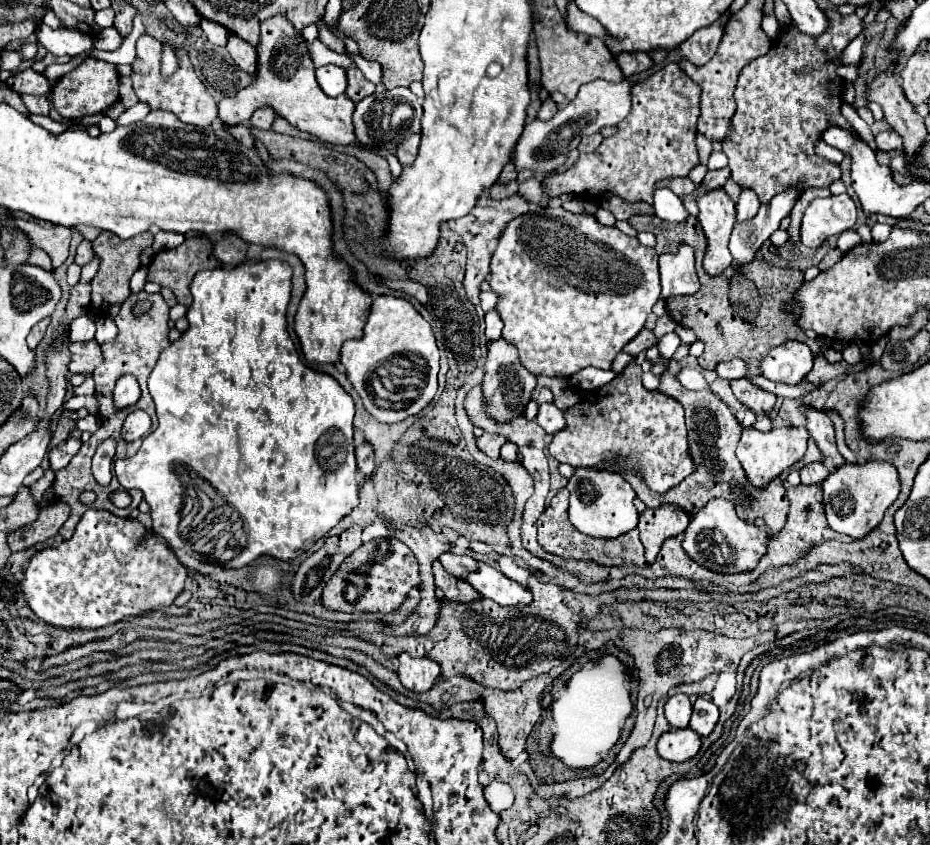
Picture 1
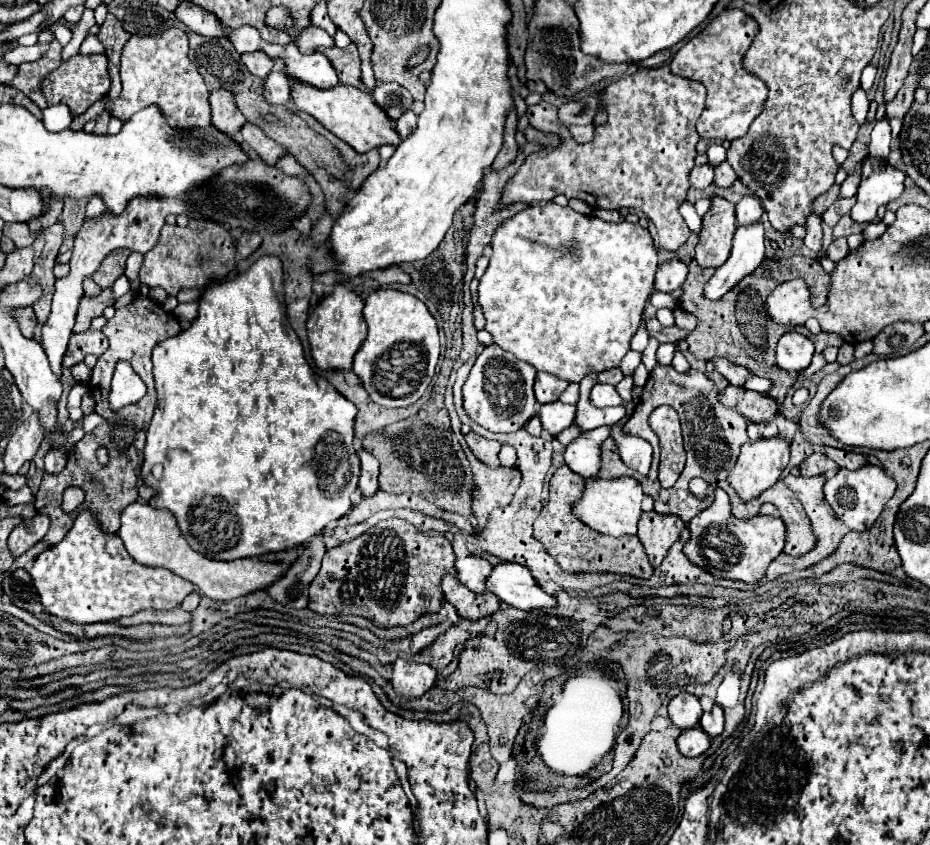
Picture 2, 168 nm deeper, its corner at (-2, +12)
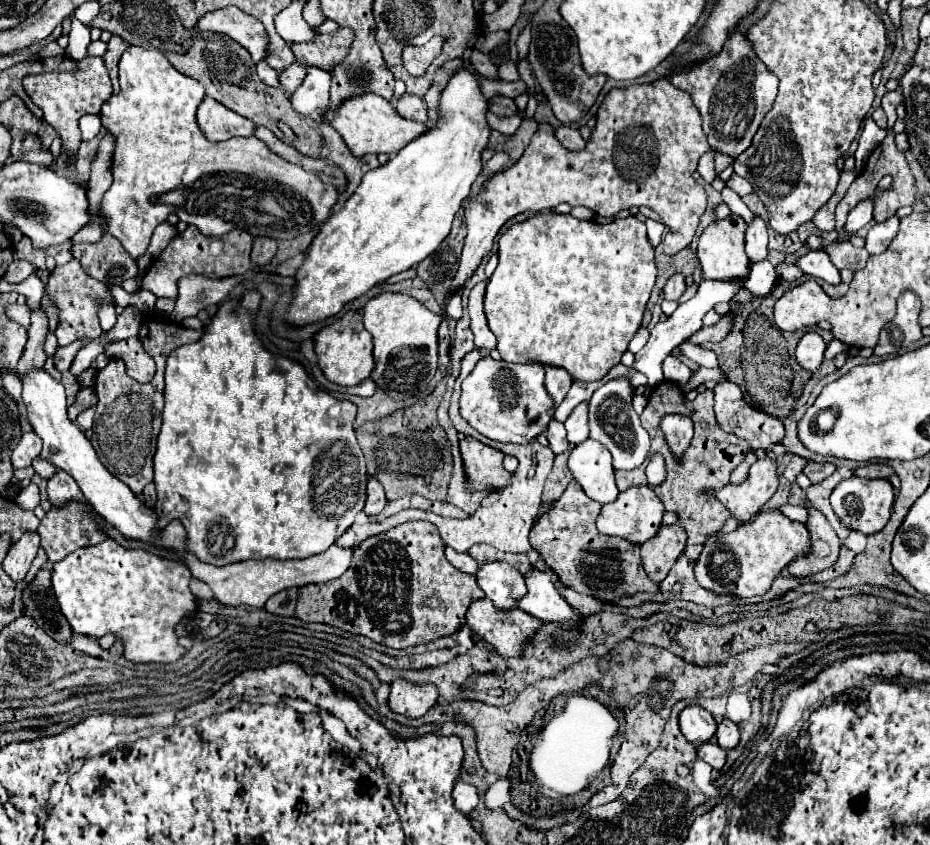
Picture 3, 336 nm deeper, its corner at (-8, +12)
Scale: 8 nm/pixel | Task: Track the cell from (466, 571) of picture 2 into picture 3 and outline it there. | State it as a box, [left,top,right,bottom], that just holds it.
[476,560,526,610]

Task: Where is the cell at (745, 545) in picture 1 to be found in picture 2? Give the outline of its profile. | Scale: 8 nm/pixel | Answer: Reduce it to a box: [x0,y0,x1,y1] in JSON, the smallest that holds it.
[684,488,786,584]

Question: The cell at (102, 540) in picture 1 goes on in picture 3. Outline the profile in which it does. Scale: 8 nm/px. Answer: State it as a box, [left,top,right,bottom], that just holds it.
[52,540,196,662]

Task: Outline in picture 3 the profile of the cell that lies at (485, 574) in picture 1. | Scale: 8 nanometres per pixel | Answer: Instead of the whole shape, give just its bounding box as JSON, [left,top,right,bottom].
[516,570,580,622]

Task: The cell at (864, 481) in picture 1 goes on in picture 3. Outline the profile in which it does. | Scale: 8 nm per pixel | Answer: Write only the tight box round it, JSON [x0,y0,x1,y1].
[830,478,894,534]

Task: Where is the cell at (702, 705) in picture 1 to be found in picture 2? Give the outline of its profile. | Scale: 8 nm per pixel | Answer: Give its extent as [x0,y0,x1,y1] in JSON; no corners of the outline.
[700,704,724,738]

